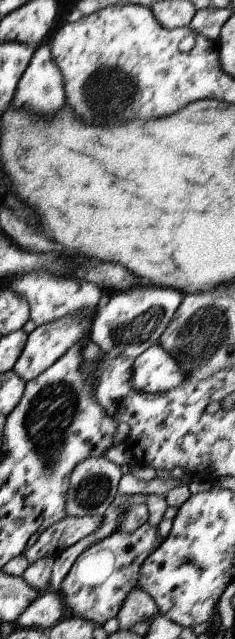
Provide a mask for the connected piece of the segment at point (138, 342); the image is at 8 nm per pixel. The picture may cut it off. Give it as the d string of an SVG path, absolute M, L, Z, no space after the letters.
M140 284L137 287L109 294L95 310L90 339L104 354L136 359L142 352L158 343L158 338L168 328L184 294L172 288L156 288Z

